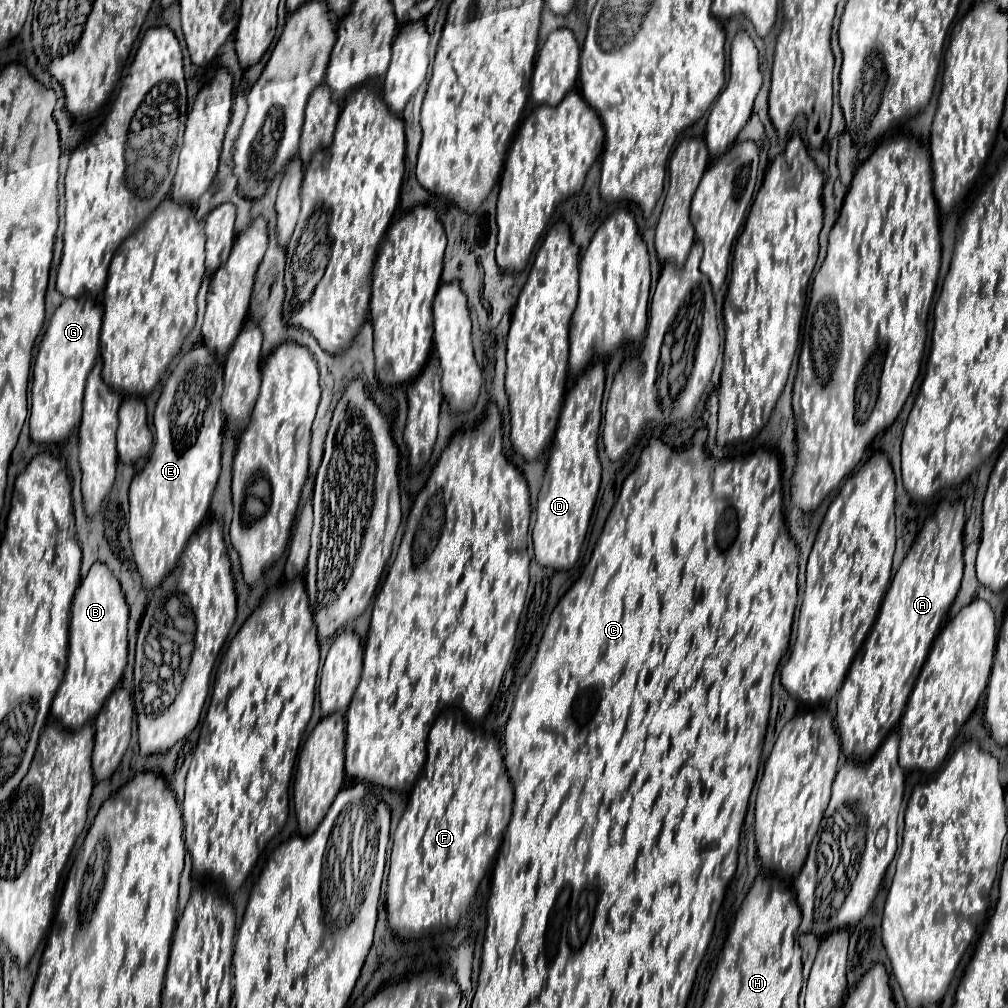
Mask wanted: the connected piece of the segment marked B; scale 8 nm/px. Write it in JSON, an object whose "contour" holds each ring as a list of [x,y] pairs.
{"contour":[[[96,562],[88,576],[82,580],[80,588],[76,590],[74,602],[72,602],[72,614],[70,614],[70,652],[68,652],[68,668],[64,682],[60,684],[56,698],[52,702],[52,716],[68,730],[78,730],[78,726],[84,726],[86,722],[94,720],[98,716],[98,710],[104,706],[106,698],[112,694],[112,690],[118,686],[122,672],[128,662],[128,604],[124,600],[124,592],[120,588],[120,582],[114,578],[110,568],[104,562]]]}

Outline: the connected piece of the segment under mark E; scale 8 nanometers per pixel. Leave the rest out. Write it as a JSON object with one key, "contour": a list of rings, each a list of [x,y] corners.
{"contour":[[[204,346],[192,348],[174,372],[170,374],[160,400],[154,410],[154,448],[148,464],[140,474],[134,476],[130,486],[130,546],[134,554],[134,564],[144,588],[154,590],[162,584],[164,576],[176,566],[186,542],[198,530],[204,520],[212,492],[216,488],[220,476],[220,452],[222,452],[222,430],[224,430],[224,414],[220,410],[222,396],[222,366],[218,358]]]}

